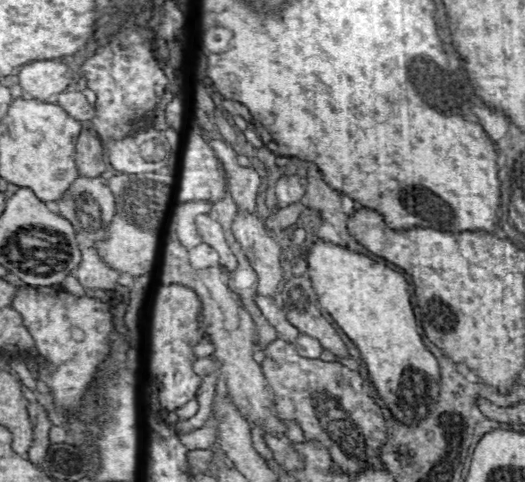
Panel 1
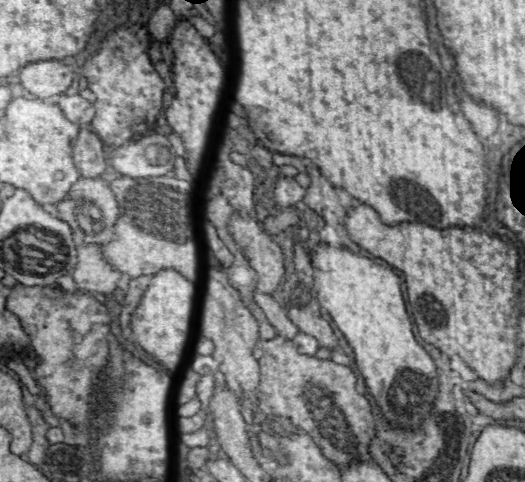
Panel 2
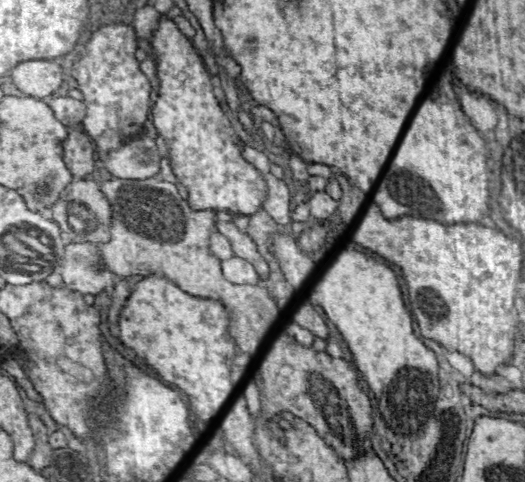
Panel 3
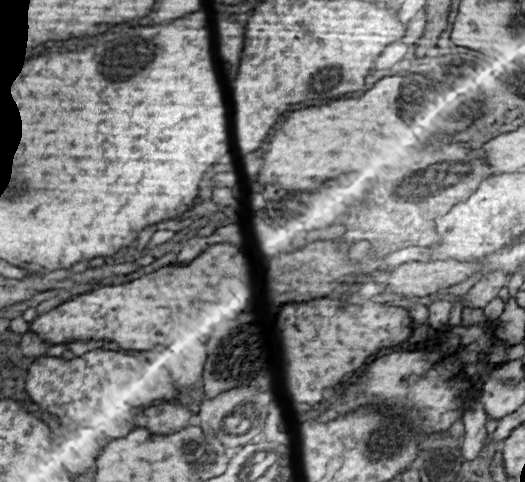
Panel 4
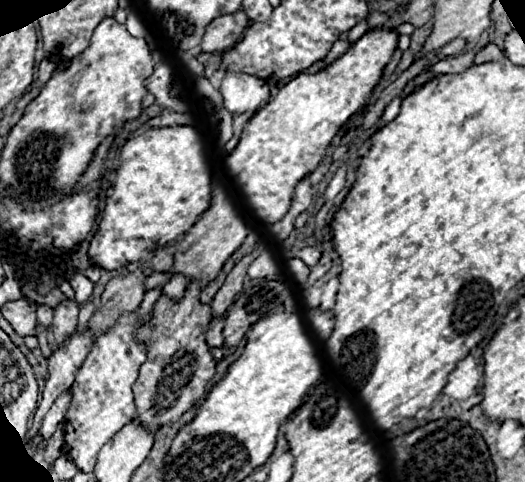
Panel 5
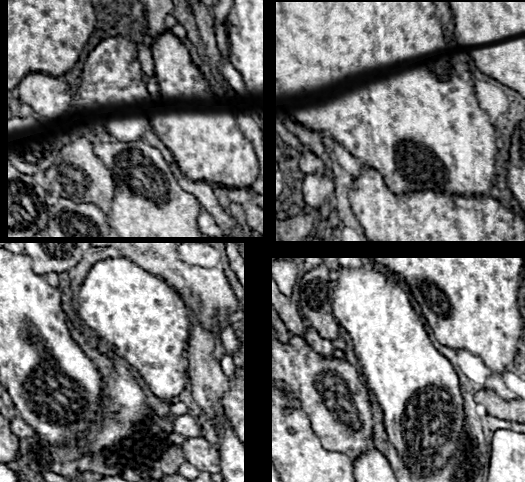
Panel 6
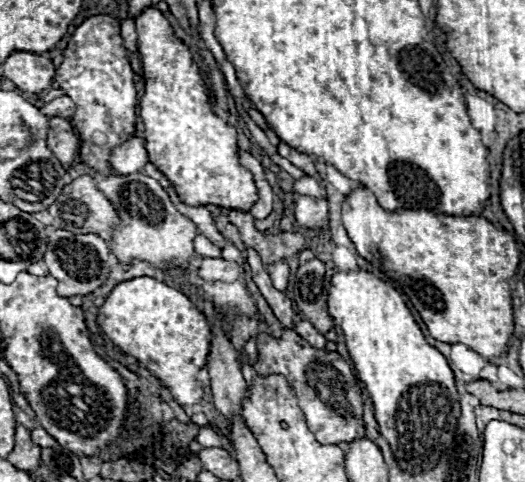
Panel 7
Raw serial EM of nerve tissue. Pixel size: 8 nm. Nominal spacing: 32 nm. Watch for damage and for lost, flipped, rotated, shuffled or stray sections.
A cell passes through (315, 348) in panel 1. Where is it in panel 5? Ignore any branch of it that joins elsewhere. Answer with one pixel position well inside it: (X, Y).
(214, 337)

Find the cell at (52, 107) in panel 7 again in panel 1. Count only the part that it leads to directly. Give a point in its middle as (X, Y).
(75, 102)

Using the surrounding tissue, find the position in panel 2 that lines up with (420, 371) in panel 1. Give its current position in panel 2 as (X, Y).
(414, 369)

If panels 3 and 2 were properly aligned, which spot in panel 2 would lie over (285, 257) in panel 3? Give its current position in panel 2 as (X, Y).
(247, 244)

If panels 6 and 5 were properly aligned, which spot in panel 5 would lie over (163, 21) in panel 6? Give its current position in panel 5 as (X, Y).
(403, 24)

